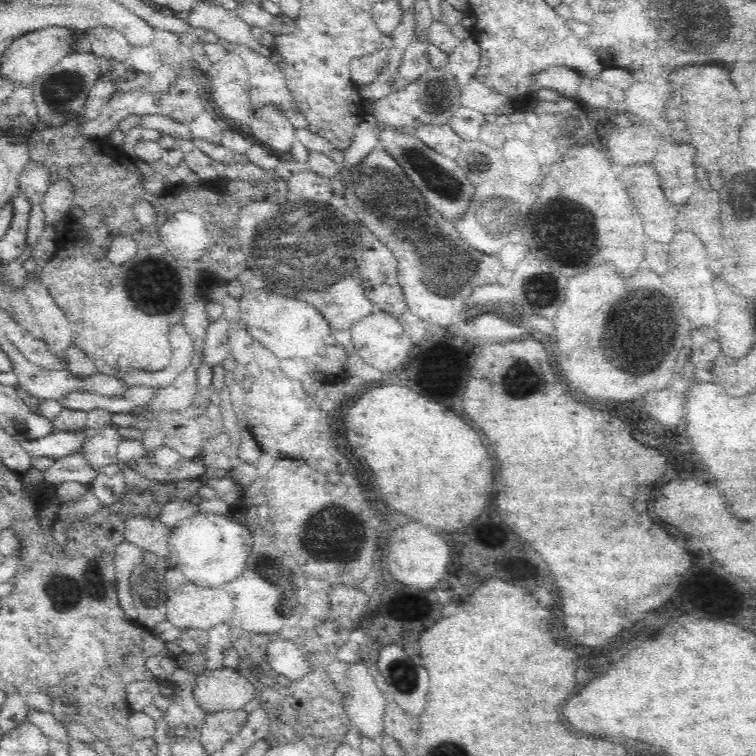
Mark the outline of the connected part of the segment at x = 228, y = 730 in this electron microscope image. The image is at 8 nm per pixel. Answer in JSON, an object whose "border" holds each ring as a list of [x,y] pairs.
{"border":[[[255,694],[244,708],[205,714],[200,741],[208,754],[211,755],[213,752],[219,751],[228,740],[232,740],[234,735],[240,732],[240,728],[246,724],[246,720],[250,716],[254,704],[262,706],[262,699],[258,694]]]}

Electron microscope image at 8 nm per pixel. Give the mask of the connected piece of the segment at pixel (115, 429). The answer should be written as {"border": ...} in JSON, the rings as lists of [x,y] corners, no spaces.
{"border":[[[104,418],[95,423],[80,452],[86,456],[94,470],[100,470],[102,466],[117,464],[118,444],[125,439],[122,427]]]}

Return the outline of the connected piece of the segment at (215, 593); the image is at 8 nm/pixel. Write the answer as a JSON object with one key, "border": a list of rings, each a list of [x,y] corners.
{"border":[[[171,565],[165,572],[167,590],[167,621],[180,631],[208,630],[214,628],[226,620],[230,620],[230,614],[234,611],[233,602],[226,594],[224,587],[202,588],[195,582],[186,580],[180,570],[174,570]]]}

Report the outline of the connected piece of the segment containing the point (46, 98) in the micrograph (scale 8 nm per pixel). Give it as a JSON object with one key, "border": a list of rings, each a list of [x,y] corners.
{"border":[[[73,51],[63,56],[49,71],[43,72],[32,84],[39,121],[42,120],[41,123],[44,125],[59,127],[62,122],[69,119],[70,115],[77,115],[85,111],[90,89],[99,79],[100,74],[108,69],[109,65],[93,51]]]}

